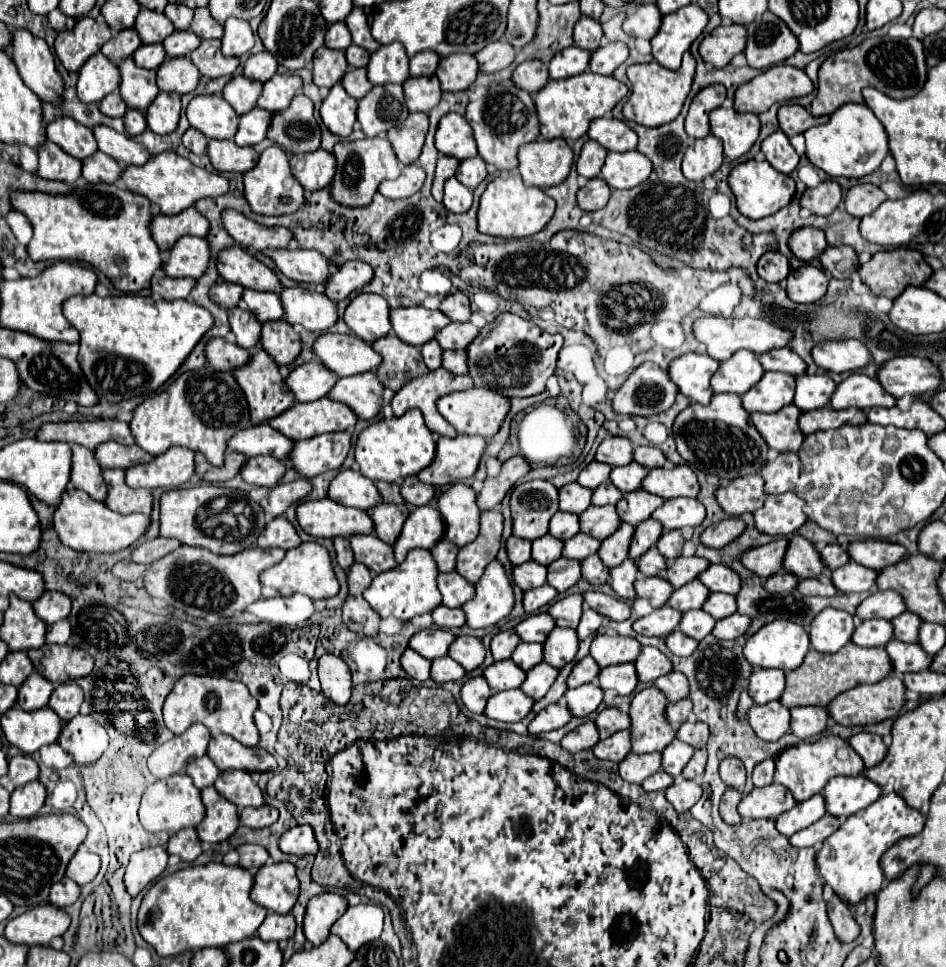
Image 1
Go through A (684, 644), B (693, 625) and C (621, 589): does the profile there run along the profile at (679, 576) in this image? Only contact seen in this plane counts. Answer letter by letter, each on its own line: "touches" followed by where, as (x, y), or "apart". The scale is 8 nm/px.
A: apart
B: apart
C: apart

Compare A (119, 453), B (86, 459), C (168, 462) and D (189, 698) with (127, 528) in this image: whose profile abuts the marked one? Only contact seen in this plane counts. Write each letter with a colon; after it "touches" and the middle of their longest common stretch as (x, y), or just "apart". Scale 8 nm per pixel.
A: apart
B: touches (86, 493)
C: apart
D: apart

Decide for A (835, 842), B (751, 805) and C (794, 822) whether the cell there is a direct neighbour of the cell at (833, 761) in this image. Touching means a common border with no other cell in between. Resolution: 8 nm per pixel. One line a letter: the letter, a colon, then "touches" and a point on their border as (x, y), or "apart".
A: apart
B: touches (787, 789)
C: touches (810, 797)

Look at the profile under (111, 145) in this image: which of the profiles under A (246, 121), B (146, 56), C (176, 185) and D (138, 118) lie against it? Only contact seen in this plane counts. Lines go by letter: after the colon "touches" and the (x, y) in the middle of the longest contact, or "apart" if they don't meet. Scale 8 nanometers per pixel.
A: apart
B: apart
C: touches (139, 166)
D: touches (130, 136)

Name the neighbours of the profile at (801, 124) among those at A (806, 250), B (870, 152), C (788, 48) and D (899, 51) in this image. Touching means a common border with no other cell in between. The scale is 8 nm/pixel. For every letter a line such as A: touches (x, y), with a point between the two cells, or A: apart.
A: apart
B: touches (815, 125)
C: apart
D: touches (814, 115)

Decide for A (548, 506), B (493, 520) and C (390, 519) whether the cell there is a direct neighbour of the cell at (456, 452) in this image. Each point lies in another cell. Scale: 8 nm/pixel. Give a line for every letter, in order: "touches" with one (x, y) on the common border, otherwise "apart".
A: apart
B: apart
C: apart

